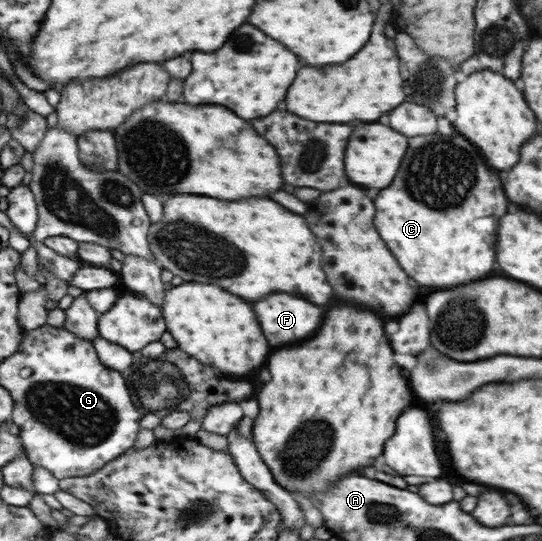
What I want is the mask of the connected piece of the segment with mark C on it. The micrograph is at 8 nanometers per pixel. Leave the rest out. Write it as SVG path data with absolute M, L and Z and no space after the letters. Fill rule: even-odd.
M437 133L409 139L409 155L393 179L393 187L385 187L375 197L373 226L387 249L397 259L399 267L405 267L417 283L425 287L455 287L469 281L489 277L495 263L497 219L507 211L507 199L503 195L497 175L485 165L479 151L465 141L464 136L439 137Z

